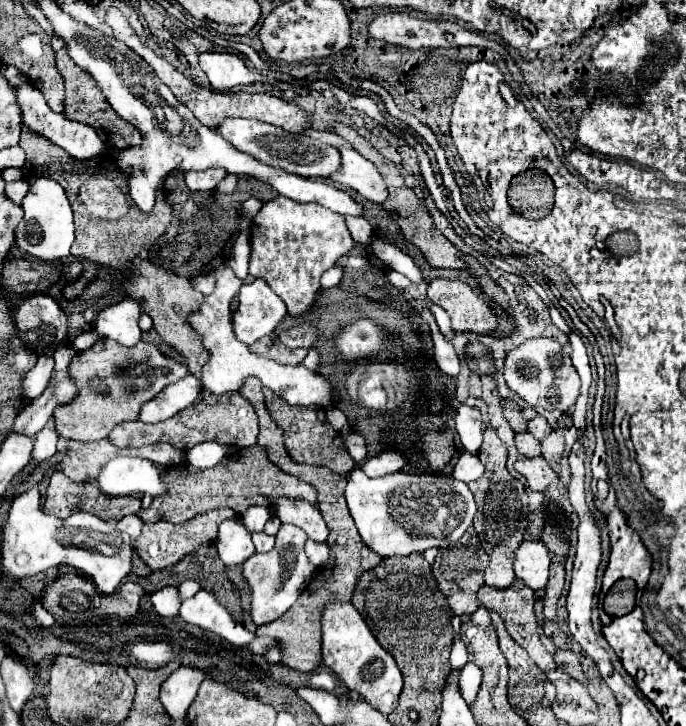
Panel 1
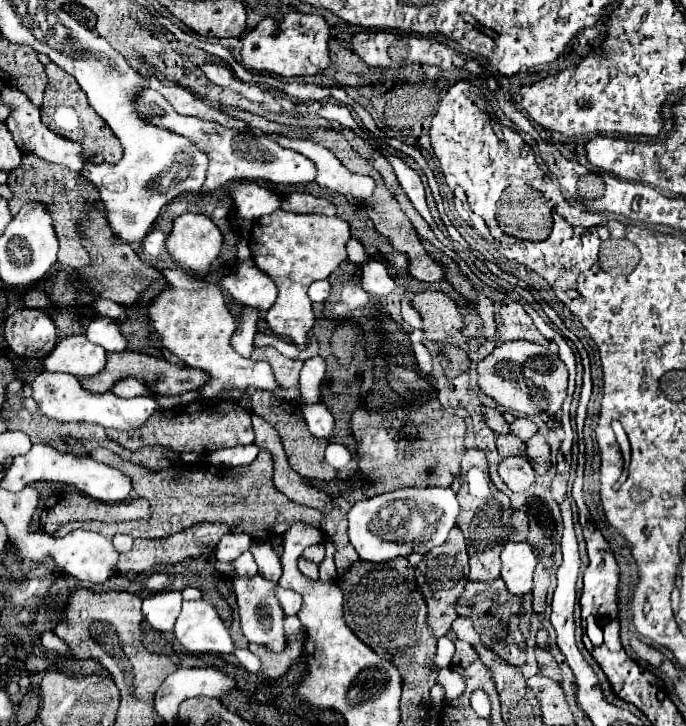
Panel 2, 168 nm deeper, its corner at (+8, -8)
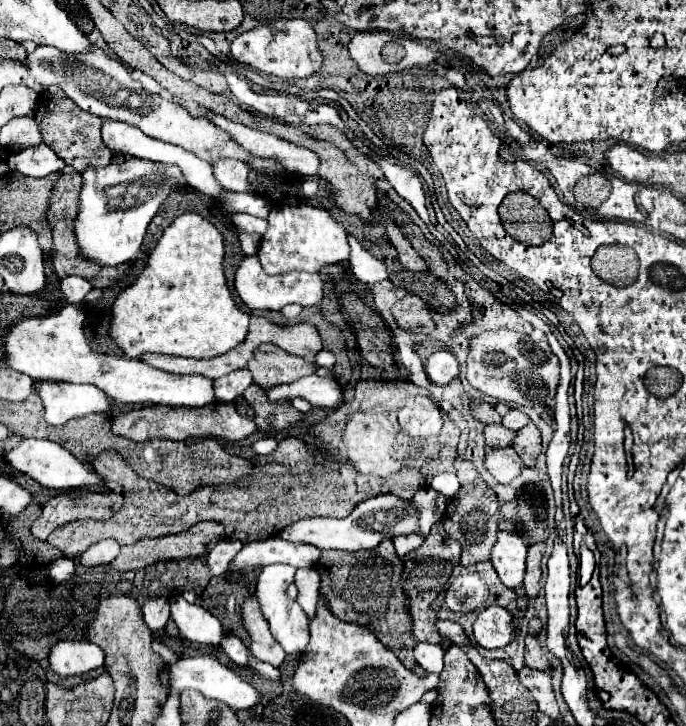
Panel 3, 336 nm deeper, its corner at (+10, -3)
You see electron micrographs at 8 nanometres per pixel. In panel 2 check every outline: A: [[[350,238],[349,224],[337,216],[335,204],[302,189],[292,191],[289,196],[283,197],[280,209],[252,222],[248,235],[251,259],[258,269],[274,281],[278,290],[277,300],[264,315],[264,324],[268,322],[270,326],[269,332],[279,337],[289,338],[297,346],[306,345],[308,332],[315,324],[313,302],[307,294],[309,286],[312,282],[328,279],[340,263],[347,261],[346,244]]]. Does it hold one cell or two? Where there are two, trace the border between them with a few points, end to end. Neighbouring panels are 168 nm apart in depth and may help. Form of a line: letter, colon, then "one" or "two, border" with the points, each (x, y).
A: two, border (280, 209), (308, 213), (336, 216)

